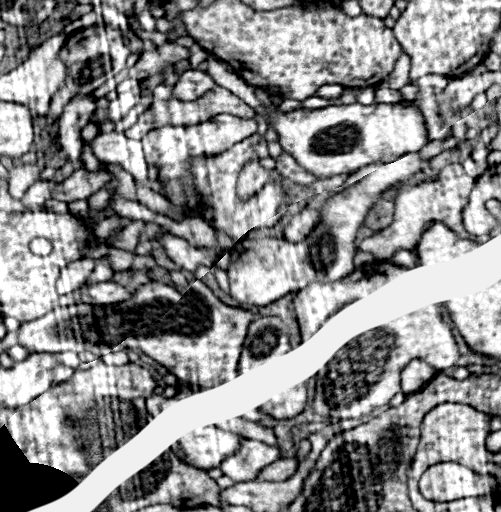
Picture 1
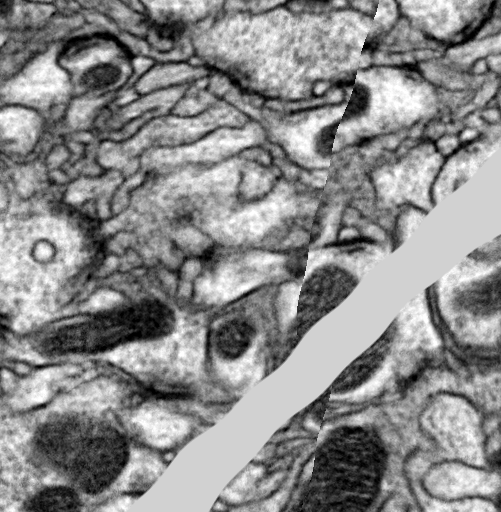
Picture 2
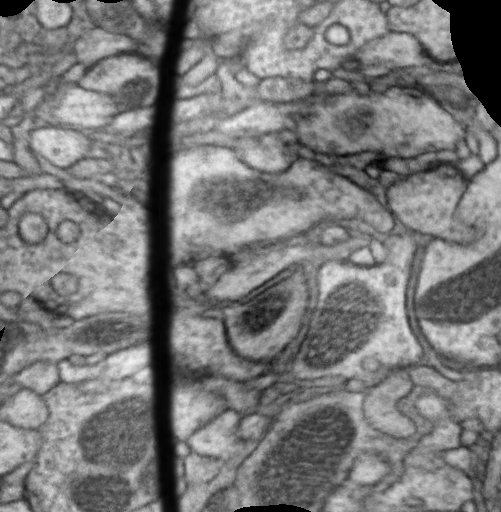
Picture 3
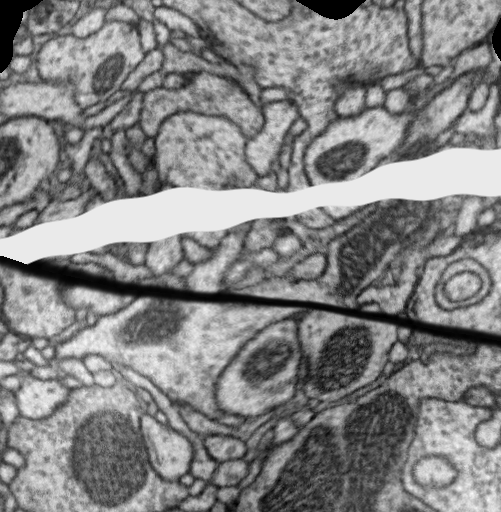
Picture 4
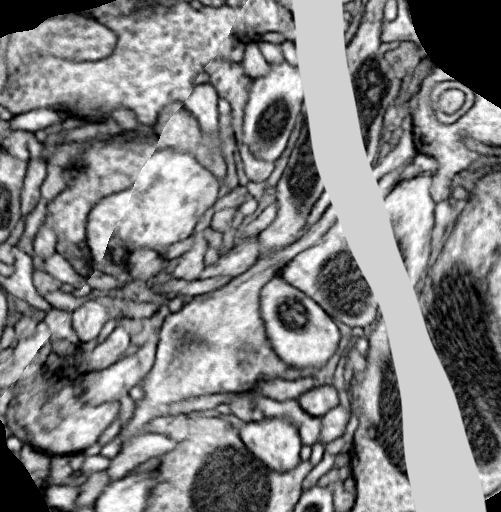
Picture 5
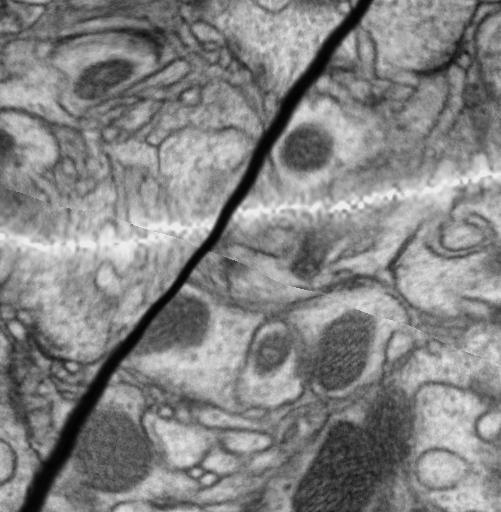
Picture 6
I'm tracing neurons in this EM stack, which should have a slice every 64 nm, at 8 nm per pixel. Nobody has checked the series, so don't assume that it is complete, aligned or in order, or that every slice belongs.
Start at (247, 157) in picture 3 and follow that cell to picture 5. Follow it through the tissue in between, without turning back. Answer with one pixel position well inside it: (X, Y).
(222, 221)

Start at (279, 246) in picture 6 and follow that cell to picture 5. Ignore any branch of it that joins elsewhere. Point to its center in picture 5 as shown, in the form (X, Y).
(264, 220)

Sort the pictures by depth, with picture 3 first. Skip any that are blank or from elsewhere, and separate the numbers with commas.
3, 2, 1, 6, 4, 5

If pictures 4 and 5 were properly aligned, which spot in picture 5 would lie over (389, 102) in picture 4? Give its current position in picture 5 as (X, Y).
(283, 54)

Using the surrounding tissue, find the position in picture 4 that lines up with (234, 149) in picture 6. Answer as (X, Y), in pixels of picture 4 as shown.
(235, 136)

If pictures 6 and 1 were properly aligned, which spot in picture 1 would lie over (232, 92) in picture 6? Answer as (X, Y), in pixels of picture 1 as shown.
(212, 84)

